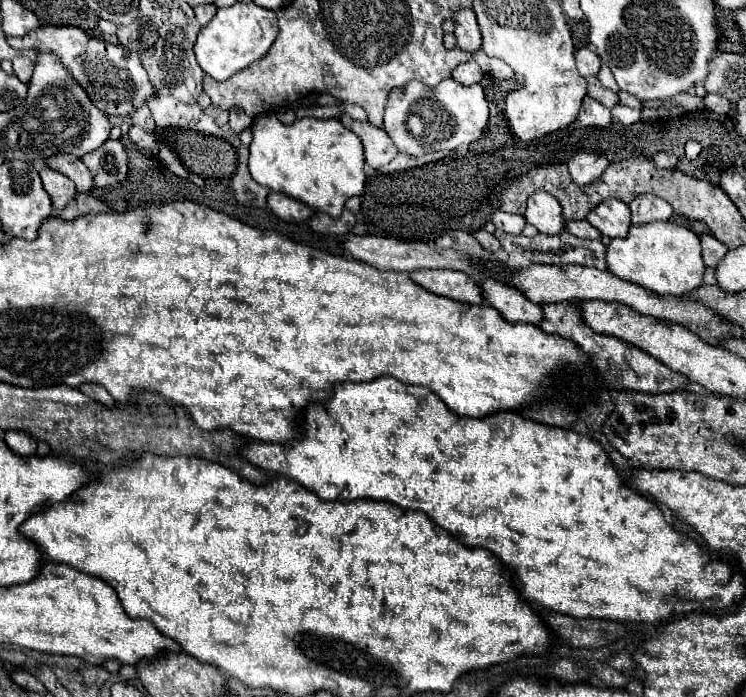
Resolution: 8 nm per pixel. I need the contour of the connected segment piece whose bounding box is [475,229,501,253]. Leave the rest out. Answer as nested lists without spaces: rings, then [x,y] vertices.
[[[479,229],[479,231],[475,233],[475,237],[477,237],[477,241],[483,245],[483,249],[487,249],[487,251],[491,251],[491,253],[495,253],[495,251],[501,247],[501,243],[497,241],[497,237],[491,235],[491,233],[487,233],[485,229]]]

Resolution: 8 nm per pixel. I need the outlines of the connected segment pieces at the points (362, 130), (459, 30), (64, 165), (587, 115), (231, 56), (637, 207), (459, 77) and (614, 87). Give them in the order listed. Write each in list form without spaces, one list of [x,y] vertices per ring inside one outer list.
[[[343,115],[341,123],[361,137],[365,147],[365,161],[369,167],[381,169],[397,155],[397,147],[393,141],[389,141],[389,135],[383,127],[375,127],[369,121],[355,121],[349,115]]]
[[[459,9],[453,15],[453,21],[455,21],[457,47],[461,51],[477,51],[481,47],[481,33],[473,9]]]
[[[59,153],[57,157],[47,159],[47,165],[49,165],[51,169],[57,169],[57,171],[61,171],[63,175],[67,175],[67,177],[77,185],[77,191],[79,191],[79,193],[85,193],[85,191],[89,191],[89,189],[93,187],[93,177],[91,177],[89,169],[85,167],[85,163],[83,163],[79,157]]]
[[[585,97],[583,109],[579,113],[579,125],[581,127],[607,127],[611,125],[611,111],[607,107],[603,107],[599,101]]]
[[[235,3],[231,7],[219,9],[215,17],[201,29],[195,41],[195,57],[199,67],[217,81],[225,81],[231,75],[247,69],[269,51],[271,43],[277,37],[275,29],[275,11],[259,7],[255,3]]]
[[[643,193],[643,195],[635,197],[629,203],[629,209],[631,209],[631,223],[633,225],[667,221],[673,215],[671,205],[665,199],[653,195],[653,193]]]
[[[467,61],[453,69],[453,79],[459,81],[461,85],[473,85],[483,79],[483,73],[475,61]]]
[[[601,65],[601,71],[599,71],[599,81],[607,87],[607,89],[611,89],[611,91],[619,91],[619,85],[615,83],[615,79],[613,79],[613,75],[611,75],[611,71],[609,71],[609,67],[607,65]]]

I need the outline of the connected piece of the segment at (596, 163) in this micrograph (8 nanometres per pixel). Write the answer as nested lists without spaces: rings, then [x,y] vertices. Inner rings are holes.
[[[575,153],[567,163],[571,179],[577,185],[593,183],[597,177],[601,177],[601,173],[607,169],[607,165],[609,165],[609,161],[605,157],[597,157],[595,153]]]

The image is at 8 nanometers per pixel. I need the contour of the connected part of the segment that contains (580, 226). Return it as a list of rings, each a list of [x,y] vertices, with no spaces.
[[[565,221],[565,231],[569,231],[571,235],[577,237],[585,237],[585,239],[599,239],[601,233],[597,229],[593,229],[591,225],[587,225],[587,221]]]

